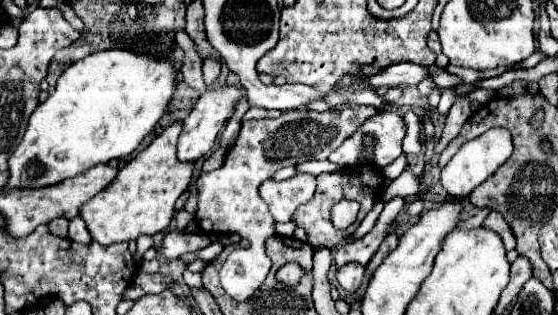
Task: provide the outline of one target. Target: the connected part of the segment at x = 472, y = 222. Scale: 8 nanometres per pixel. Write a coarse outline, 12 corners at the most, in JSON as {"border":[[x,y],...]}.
{"border":[[491,208],[480,210],[474,217],[460,221],[457,228],[474,229],[480,227],[492,211]]}

